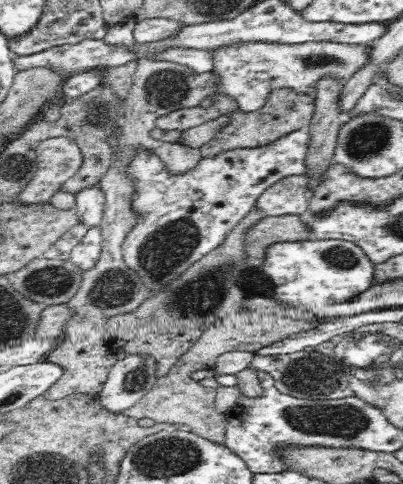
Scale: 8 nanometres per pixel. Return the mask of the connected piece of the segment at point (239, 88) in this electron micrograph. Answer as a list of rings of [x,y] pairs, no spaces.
[[[244,42],[208,52],[212,55],[213,73],[219,77],[223,94],[235,98],[240,110],[256,112],[266,104],[266,98],[272,90],[290,88],[298,93],[310,93],[314,99],[318,80],[330,77],[345,82],[369,62],[370,45],[338,42]]]

